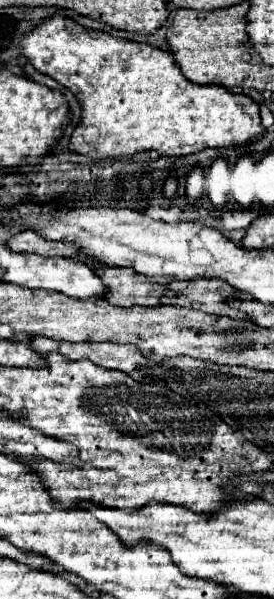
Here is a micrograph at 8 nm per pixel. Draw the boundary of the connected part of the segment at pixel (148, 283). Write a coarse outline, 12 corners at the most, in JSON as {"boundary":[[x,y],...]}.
{"boundary":[[127,267],[95,269],[119,307],[157,307],[168,287]]}

